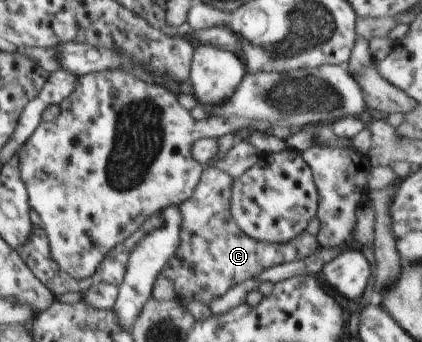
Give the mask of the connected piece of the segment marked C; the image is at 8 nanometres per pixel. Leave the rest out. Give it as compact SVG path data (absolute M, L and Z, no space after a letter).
M214 166L206 167L192 196L178 205L183 214L180 244L161 273L173 282L182 299L210 305L214 299L265 269L306 258L320 248L317 237L307 230L290 242L280 244L257 241L244 234L231 215L232 183L233 178L227 172Z

